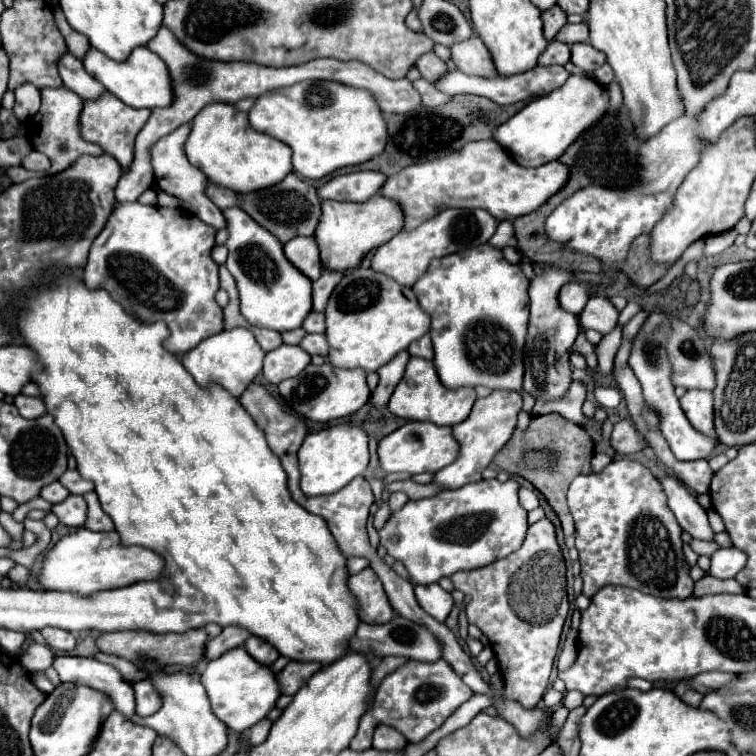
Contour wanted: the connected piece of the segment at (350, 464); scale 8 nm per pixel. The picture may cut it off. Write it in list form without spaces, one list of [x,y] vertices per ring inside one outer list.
[[[340,423],[318,433],[306,435],[300,451],[298,451],[298,465],[300,465],[300,489],[308,497],[316,495],[330,495],[340,491],[348,485],[354,477],[362,475],[370,461],[368,453],[368,435],[362,427]]]

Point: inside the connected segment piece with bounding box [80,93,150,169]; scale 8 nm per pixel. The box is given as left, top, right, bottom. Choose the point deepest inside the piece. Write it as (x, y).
(105, 121)

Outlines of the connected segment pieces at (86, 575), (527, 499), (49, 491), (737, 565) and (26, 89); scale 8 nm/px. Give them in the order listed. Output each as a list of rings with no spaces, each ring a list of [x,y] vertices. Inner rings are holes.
[[[78,529],[62,537],[52,551],[44,557],[44,567],[38,581],[46,589],[74,591],[78,595],[90,597],[92,593],[128,587],[138,581],[154,581],[164,571],[164,559],[152,549],[138,545],[122,545],[116,531],[94,533],[90,529]]]
[[[520,487],[520,505],[526,509],[526,511],[532,511],[538,507],[538,497],[534,491],[526,489],[526,487]]]
[[[56,481],[56,483],[50,483],[46,485],[42,491],[40,491],[40,497],[46,499],[48,503],[58,503],[58,501],[64,501],[70,493],[66,493],[66,489]]]
[[[730,547],[730,549],[718,549],[712,555],[710,575],[716,579],[732,579],[736,573],[746,565],[746,553]]]
[[[24,83],[14,89],[16,103],[14,103],[14,115],[20,121],[26,121],[34,113],[38,113],[40,107],[40,91],[32,83]]]

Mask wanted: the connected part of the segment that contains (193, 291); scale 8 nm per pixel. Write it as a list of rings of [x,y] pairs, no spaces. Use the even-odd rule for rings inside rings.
[[[138,201],[116,203],[106,227],[90,247],[88,263],[82,277],[88,289],[104,287],[112,295],[112,299],[118,301],[136,319],[144,323],[164,321],[172,333],[164,341],[166,349],[174,355],[184,355],[200,341],[224,329],[222,307],[214,301],[214,295],[220,289],[218,265],[210,257],[210,251],[214,247],[214,235],[214,227],[198,221],[198,217],[194,217],[194,213],[186,211],[184,207],[168,209],[158,205],[142,205]]]

